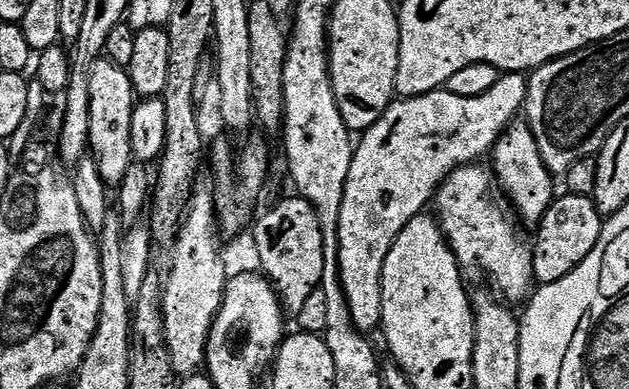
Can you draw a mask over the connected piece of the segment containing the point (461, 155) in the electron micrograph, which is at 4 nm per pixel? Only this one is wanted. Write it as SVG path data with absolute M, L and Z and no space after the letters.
M505 72L495 84L495 88L490 91L483 92L482 95L464 98L463 96L452 94L446 88L433 90L429 94L423 96L415 96L414 98L401 98L393 101L387 108L387 112L383 112L383 116L371 129L364 131L360 135L359 141L356 143L353 151L353 159L351 160L351 172L347 172L347 184L343 192L343 206L339 208L339 228L337 229L337 259L339 260L339 276L341 282L381 282L383 276L383 264L387 260L387 252L391 252L391 248L395 244L395 240L399 236L399 232L403 232L405 225L412 218L418 217L422 213L421 210L425 205L434 201L435 195L442 182L453 173L459 166L473 164L478 161L480 154L485 155L493 148L497 139L504 133L506 129L515 121L515 119L525 109L525 97L529 95L529 79L521 72Z

